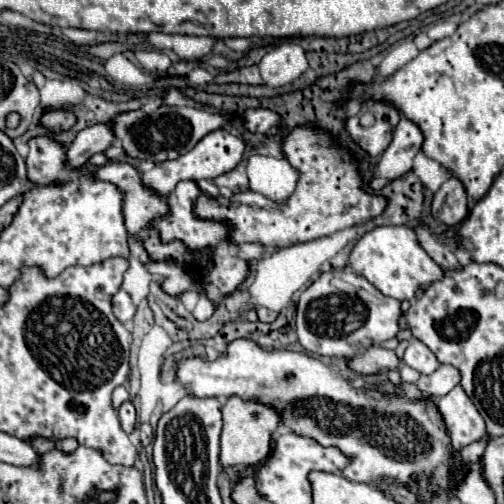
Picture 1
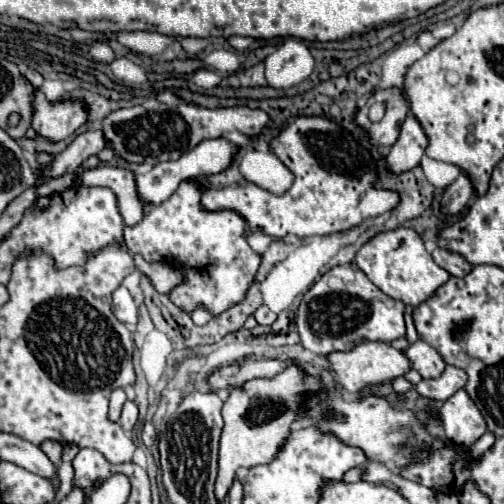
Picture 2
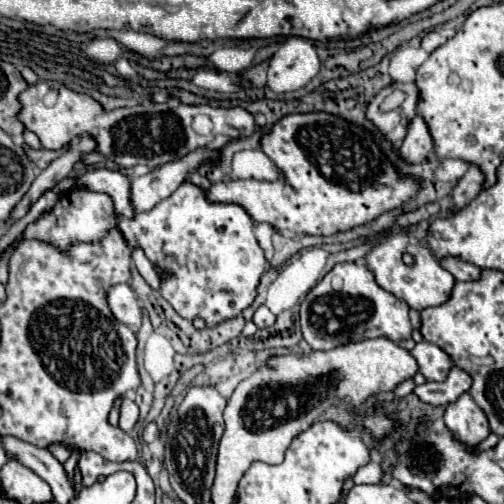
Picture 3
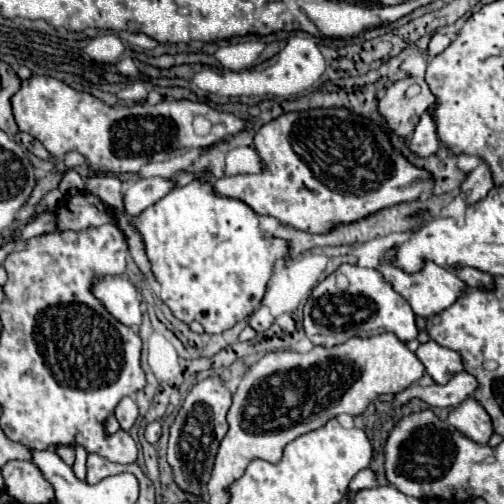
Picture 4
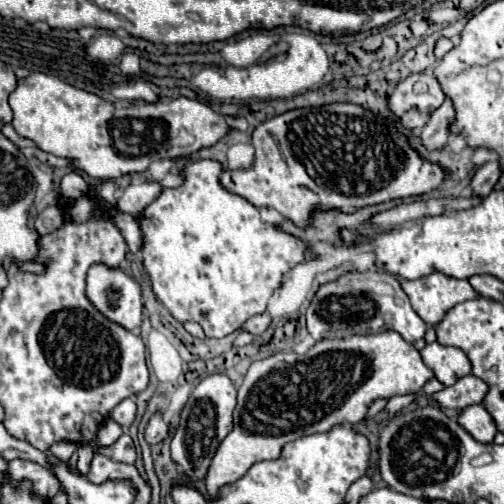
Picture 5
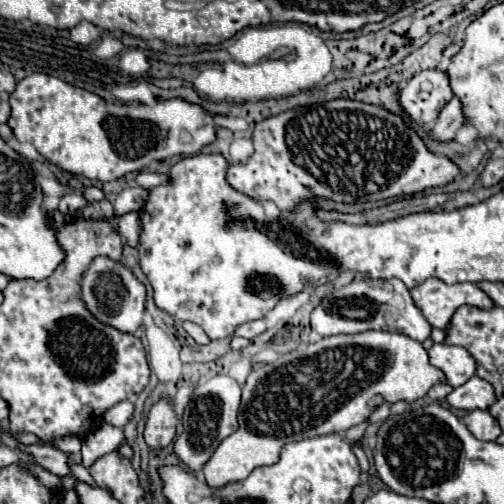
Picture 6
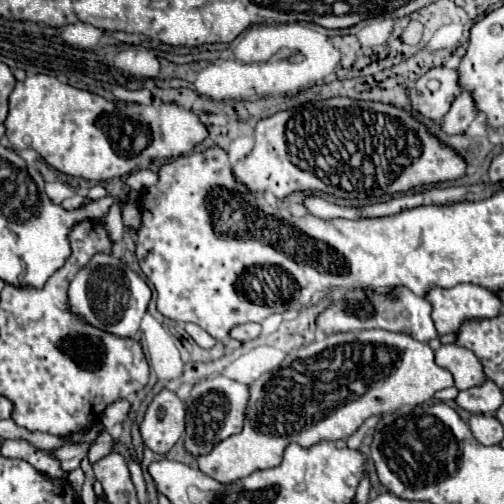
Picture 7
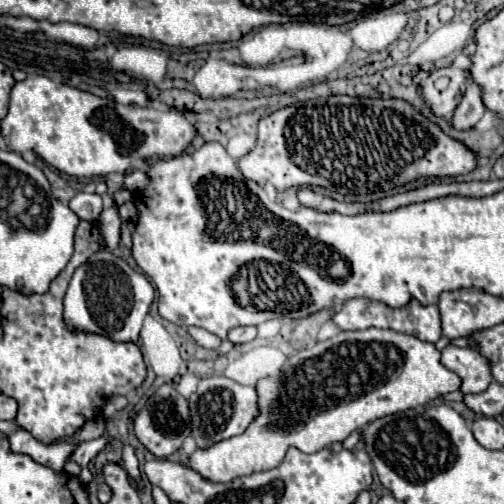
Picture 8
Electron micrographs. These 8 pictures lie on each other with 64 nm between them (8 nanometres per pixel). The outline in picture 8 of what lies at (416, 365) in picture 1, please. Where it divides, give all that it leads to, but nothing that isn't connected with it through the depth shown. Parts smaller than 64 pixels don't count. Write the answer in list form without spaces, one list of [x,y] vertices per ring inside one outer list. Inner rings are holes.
[[[448,344],[440,354],[440,362],[460,376],[460,390],[464,394],[484,392],[484,388],[488,388],[488,384],[492,382],[488,360],[484,360],[484,356],[480,356],[480,352],[476,352],[474,348],[458,348]]]

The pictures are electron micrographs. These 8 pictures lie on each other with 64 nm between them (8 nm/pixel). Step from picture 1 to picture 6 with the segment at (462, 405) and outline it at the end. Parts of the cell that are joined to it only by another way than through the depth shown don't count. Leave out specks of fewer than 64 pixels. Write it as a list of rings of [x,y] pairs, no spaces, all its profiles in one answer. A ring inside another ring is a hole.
[[[472,410],[472,412],[468,412],[462,420],[464,420],[464,424],[468,426],[468,430],[470,430],[478,440],[492,442],[492,440],[496,440],[496,438],[502,434],[500,426],[496,424],[496,420],[490,416],[488,410]]]

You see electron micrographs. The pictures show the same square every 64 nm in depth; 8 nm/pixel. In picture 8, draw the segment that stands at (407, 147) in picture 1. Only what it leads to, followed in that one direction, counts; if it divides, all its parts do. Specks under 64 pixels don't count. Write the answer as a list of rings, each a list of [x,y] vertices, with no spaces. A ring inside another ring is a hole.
[[[470,82],[464,96],[462,96],[462,100],[460,100],[460,104],[454,110],[454,116],[452,116],[450,124],[456,130],[468,130],[482,118],[484,110],[486,108],[480,100],[480,88],[476,88],[476,84]]]

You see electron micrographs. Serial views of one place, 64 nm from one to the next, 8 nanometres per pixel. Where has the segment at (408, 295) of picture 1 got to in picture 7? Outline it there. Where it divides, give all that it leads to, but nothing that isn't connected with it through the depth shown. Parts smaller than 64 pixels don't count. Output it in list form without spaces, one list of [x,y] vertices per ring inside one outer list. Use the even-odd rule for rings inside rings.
[[[476,284],[454,288],[430,288],[424,296],[432,304],[432,320],[438,334],[454,334],[466,318],[492,318],[502,312],[500,300]]]

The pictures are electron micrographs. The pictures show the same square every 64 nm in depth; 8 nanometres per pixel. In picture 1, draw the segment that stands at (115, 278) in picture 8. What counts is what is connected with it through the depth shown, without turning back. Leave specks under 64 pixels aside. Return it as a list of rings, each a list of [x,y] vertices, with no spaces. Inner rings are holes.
[[[118,290],[112,298],[112,312],[114,316],[120,320],[120,322],[130,322],[134,318],[134,312],[136,312],[136,306],[132,302],[132,298],[128,296],[128,292],[124,290]]]

